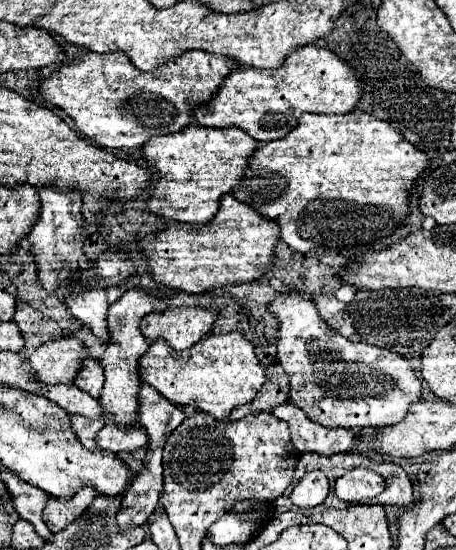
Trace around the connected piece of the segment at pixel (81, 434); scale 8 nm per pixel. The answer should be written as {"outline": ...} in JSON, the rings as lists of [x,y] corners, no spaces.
{"outline":[[[74,414],[70,416],[70,420],[72,420],[72,428],[74,428],[78,440],[82,442],[82,446],[86,446],[86,448],[92,450],[92,452],[100,452],[102,448],[96,446],[94,436],[96,436],[98,430],[104,426],[104,422],[102,422],[102,420],[86,420],[84,416],[74,416]]]}

